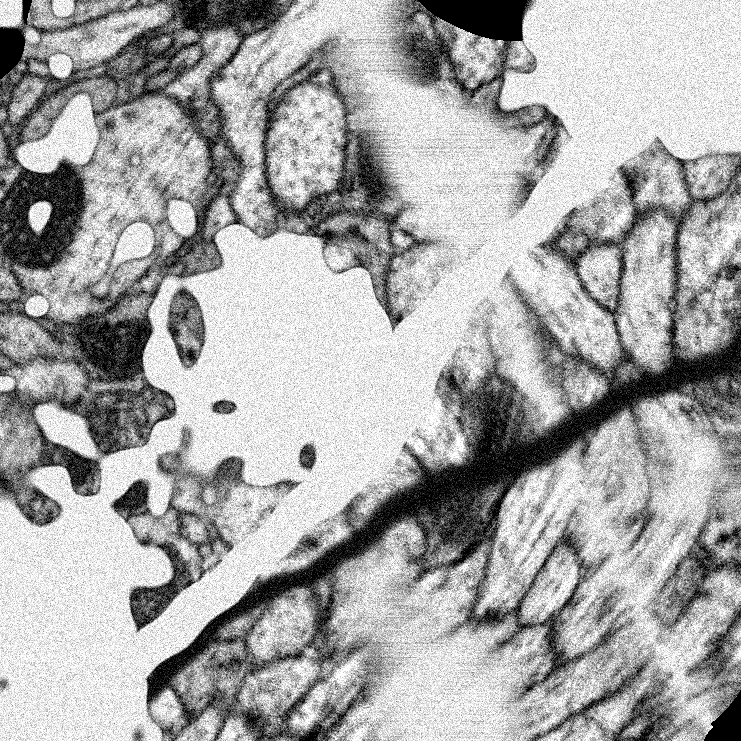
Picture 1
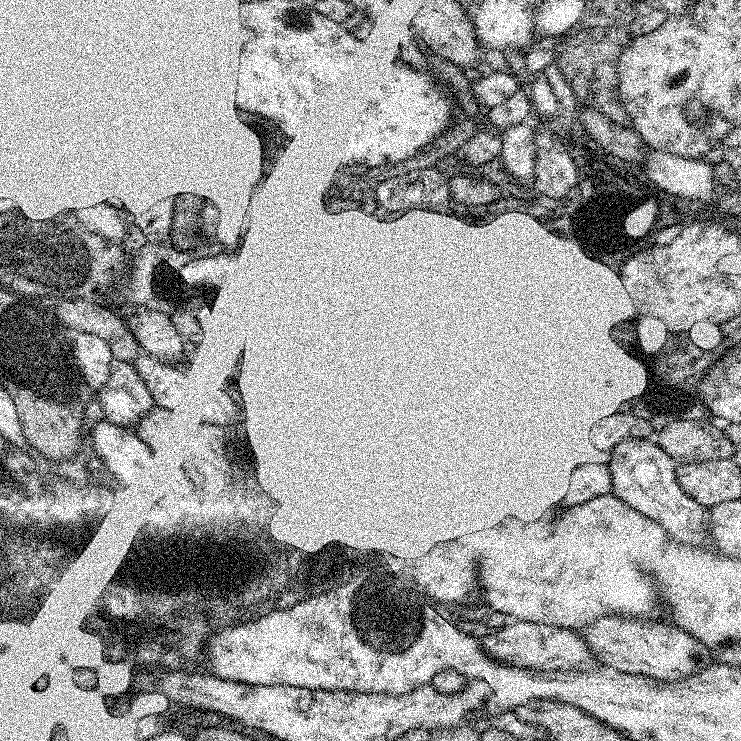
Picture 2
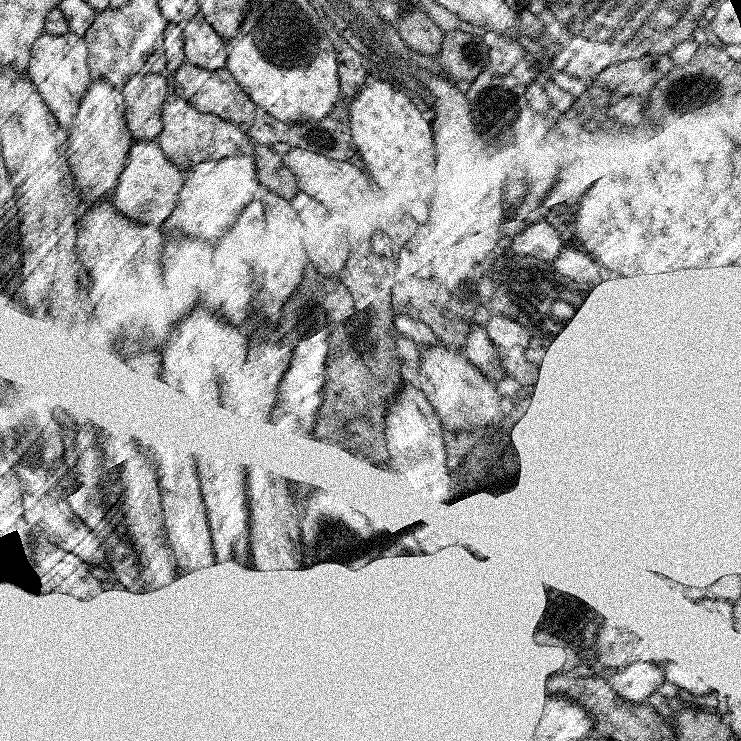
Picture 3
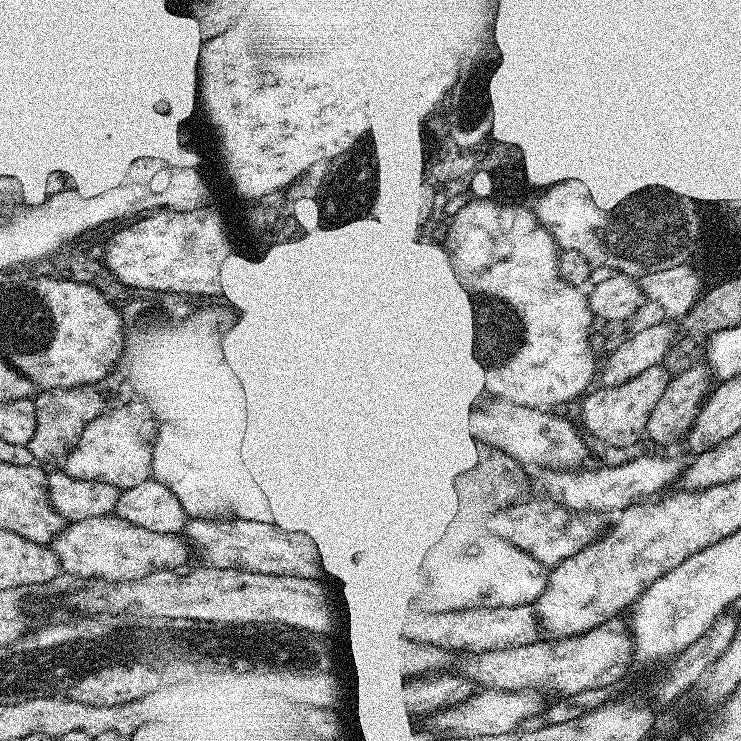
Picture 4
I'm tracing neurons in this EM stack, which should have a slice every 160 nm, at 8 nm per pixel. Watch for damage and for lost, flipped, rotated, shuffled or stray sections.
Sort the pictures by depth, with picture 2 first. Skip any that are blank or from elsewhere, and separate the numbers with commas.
2, 3, 4, 1

